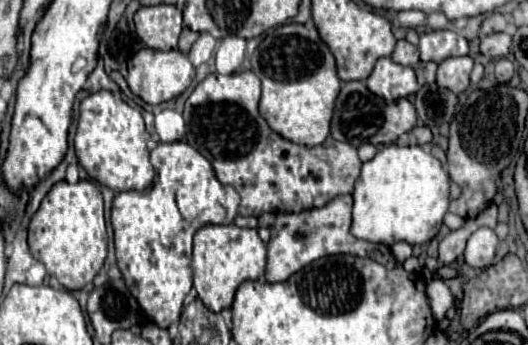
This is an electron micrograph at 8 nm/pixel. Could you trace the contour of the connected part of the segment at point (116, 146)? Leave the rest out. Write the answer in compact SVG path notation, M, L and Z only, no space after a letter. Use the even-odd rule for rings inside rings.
M101 90L87 96L81 102L77 136L75 136L75 154L79 164L87 170L87 174L99 184L117 192L149 188L155 170L151 168L149 162L147 140L149 132L145 128L139 109L123 102L113 92Z

